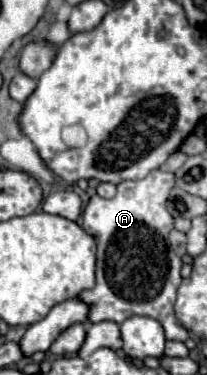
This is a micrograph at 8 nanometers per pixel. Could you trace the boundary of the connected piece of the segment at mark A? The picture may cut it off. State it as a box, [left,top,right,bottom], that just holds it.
[79,169,189,339]

